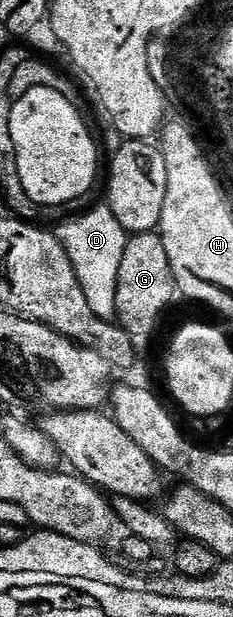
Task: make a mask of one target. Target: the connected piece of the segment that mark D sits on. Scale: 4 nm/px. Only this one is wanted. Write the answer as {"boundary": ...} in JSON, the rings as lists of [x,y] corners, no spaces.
{"boundary":[[[100,205],[86,212],[81,219],[62,224],[58,238],[74,265],[74,273],[78,273],[78,281],[82,285],[82,293],[86,293],[86,301],[90,301],[90,309],[94,309],[98,317],[115,320],[118,269],[122,269],[122,253],[126,253],[129,232],[118,225],[118,217],[114,217],[108,206]]]}

